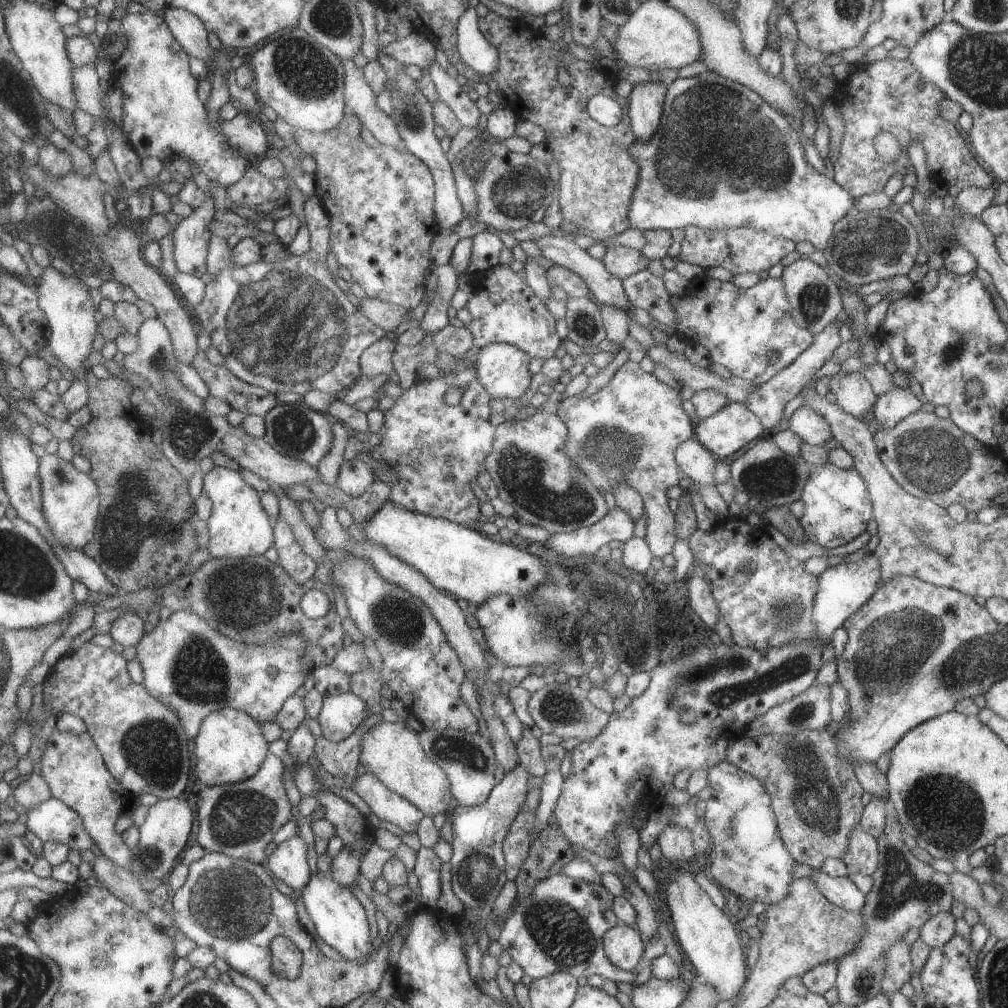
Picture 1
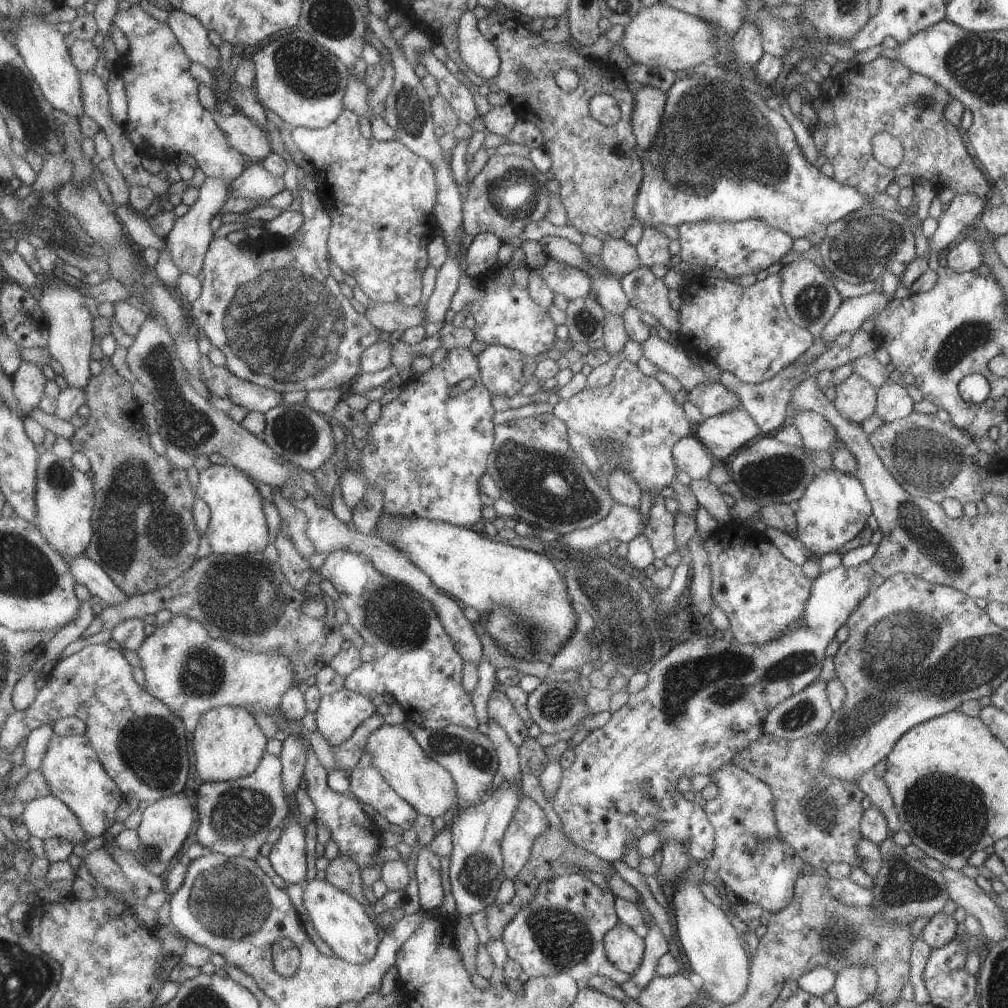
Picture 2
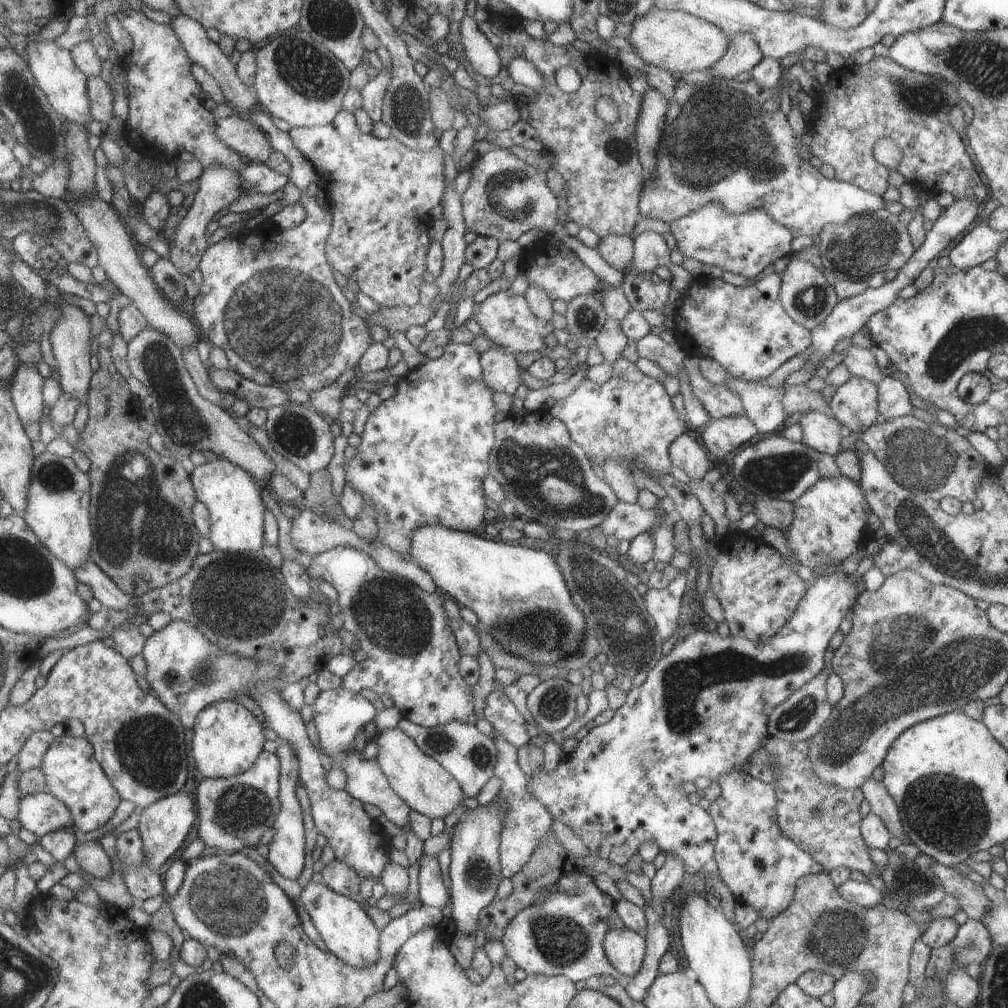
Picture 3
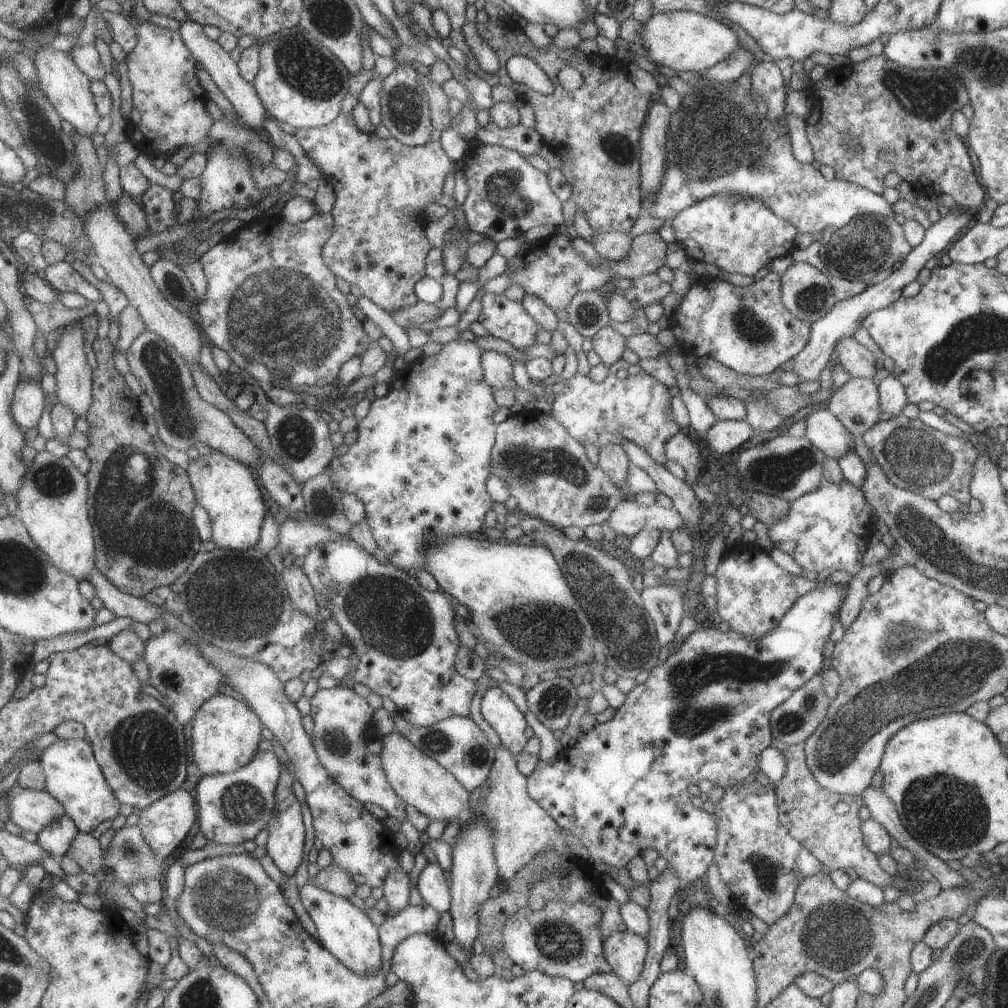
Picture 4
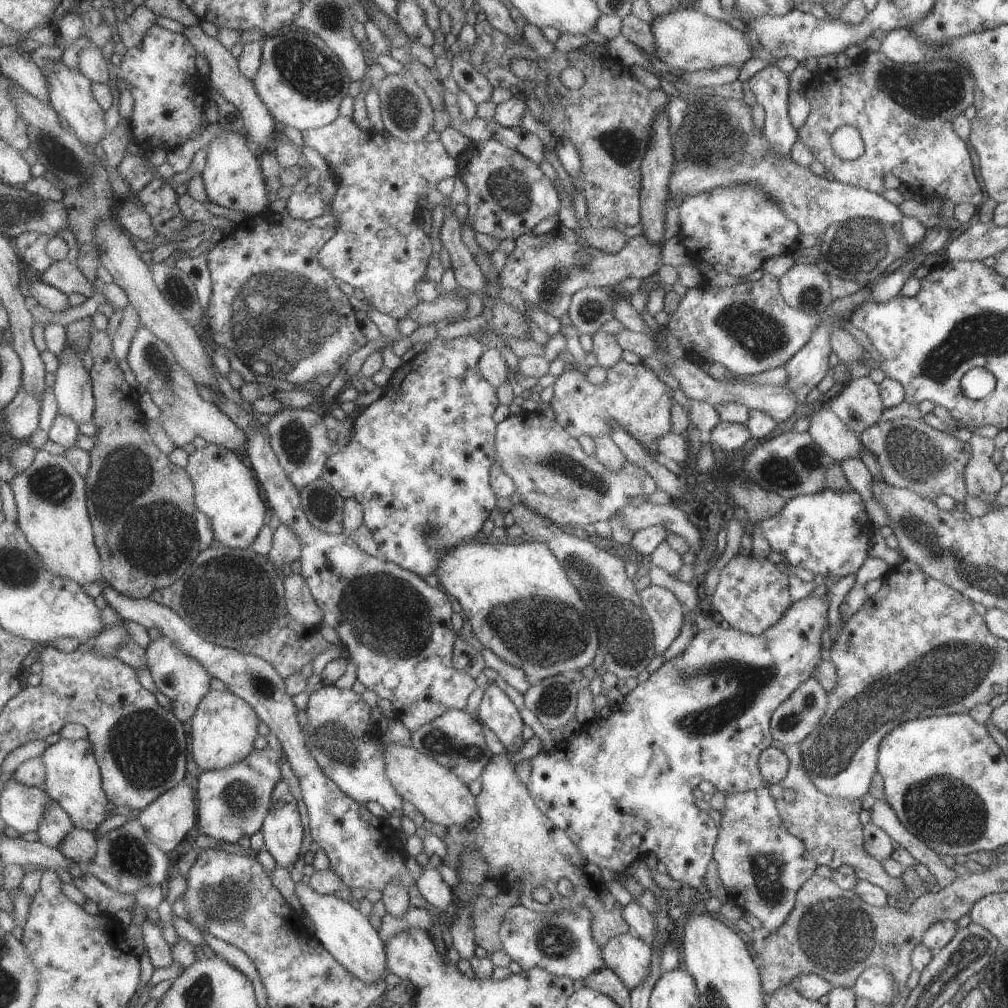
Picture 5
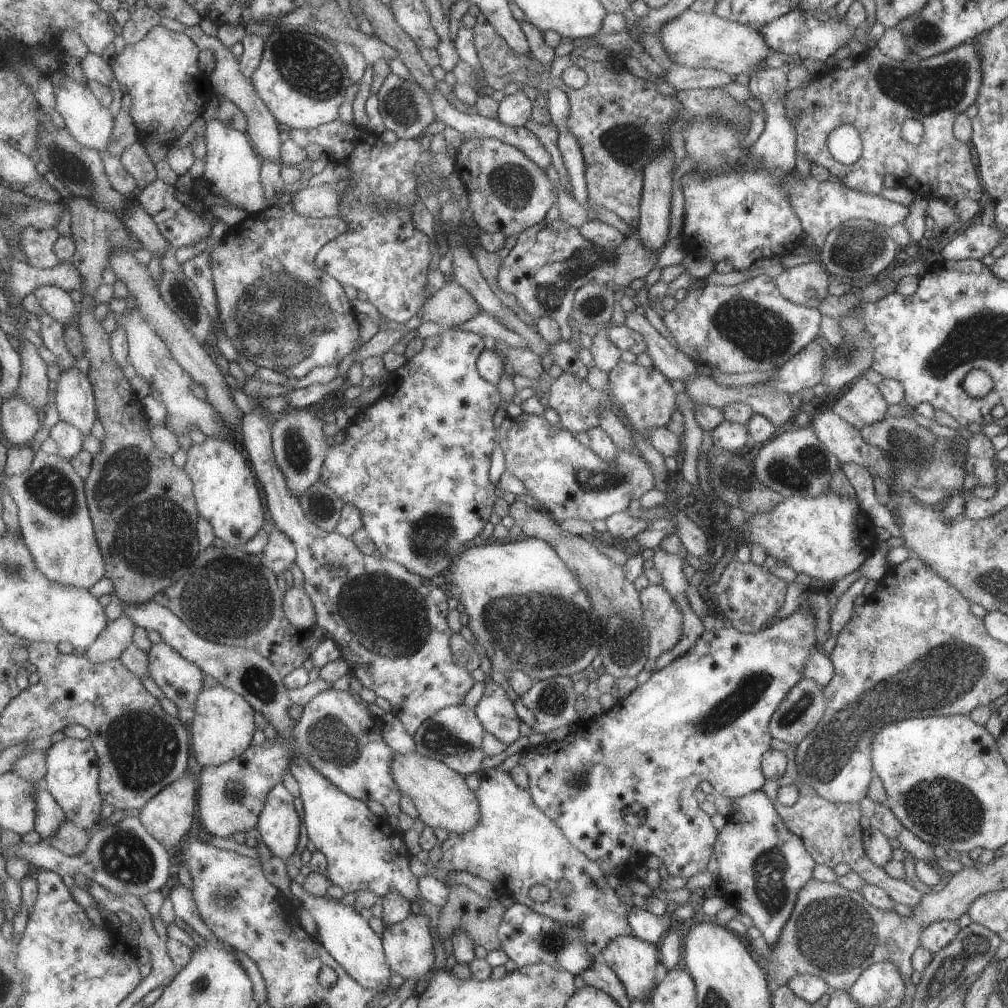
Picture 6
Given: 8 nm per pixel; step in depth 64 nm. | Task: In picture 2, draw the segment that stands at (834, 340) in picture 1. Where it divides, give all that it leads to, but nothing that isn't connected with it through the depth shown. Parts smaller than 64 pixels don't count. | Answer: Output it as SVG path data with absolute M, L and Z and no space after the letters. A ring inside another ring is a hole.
M795 361L778 370L769 380L759 384L744 383L726 370L720 370L720 383L729 391L733 392L740 400L741 407L753 418L755 424L760 428L760 432L769 434L772 430L779 428L785 420L785 406L790 402L790 398L795 387L806 378L806 371L811 363Z

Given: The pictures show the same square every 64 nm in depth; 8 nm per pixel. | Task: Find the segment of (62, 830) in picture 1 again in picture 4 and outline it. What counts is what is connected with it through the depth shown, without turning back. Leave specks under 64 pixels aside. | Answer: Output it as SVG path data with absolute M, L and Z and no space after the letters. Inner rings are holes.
M18 784L9 790L11 822L22 831L40 834L45 827L65 816L65 805L49 791L34 791L21 788Z

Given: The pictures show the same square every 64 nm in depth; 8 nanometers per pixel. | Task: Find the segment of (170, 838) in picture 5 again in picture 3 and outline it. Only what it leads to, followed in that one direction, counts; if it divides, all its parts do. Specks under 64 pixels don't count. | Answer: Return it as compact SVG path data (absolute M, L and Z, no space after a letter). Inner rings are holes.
M184 791L158 800L140 813L137 828L145 843L144 853L148 867L158 872L159 868L185 844L183 840L189 836L189 832L191 832L191 828L193 828L193 824L197 820L197 813L198 808L195 808L193 800Z

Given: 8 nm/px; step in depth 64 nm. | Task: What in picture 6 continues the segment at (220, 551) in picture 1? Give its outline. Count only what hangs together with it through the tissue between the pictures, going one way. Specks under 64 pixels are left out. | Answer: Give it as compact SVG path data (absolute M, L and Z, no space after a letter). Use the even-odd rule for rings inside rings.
M206 436L201 444L192 444L186 451L188 459L184 466L196 486L196 501L201 517L213 526L216 537L227 545L243 548L253 541L265 526L265 504L261 496L260 481L250 459L232 444L215 436Z

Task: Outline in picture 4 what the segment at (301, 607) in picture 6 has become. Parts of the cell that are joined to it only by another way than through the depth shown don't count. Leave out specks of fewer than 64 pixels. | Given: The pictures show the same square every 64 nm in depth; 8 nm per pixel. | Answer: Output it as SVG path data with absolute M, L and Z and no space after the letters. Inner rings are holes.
M291 565L284 568L283 576L288 586L288 591L294 607L319 622L332 618L334 612L328 608L321 609L315 600L316 588L307 576L303 567Z

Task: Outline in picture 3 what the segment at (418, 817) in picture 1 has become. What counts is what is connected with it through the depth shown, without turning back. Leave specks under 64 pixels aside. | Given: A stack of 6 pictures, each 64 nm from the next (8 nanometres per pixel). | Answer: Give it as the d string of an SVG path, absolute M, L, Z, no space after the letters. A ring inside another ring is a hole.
M343 686L336 690L321 690L313 707L316 712L314 722L322 740L321 752L327 753L336 762L338 768L345 772L347 776L345 790L364 803L368 802L377 806L387 819L401 829L410 826L412 808L393 790L385 771L376 760L363 760L362 752L352 748L353 741L361 728L376 720L378 714L375 704L367 700L363 694Z

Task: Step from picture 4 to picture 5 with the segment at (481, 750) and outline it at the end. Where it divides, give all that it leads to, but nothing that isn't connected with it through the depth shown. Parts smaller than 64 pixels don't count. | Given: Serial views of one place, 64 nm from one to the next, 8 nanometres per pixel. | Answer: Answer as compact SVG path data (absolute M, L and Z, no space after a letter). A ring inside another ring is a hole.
M449 710L412 734L413 747L425 756L437 760L439 764L451 768L461 780L471 784L475 780L480 781L481 776L484 776L485 768L489 767L494 758L493 752L487 748L483 725L480 719L475 720L465 710Z

